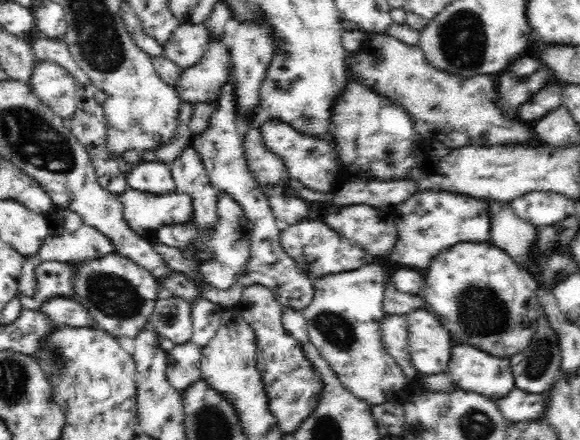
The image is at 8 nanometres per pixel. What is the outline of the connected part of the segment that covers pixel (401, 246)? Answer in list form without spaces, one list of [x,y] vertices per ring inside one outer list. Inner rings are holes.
[[[440,191],[417,192],[404,203],[396,206],[395,219],[398,238],[389,256],[384,259],[390,264],[404,268],[425,269],[432,264],[442,249],[457,242],[484,242],[490,239],[489,202],[468,195]]]

